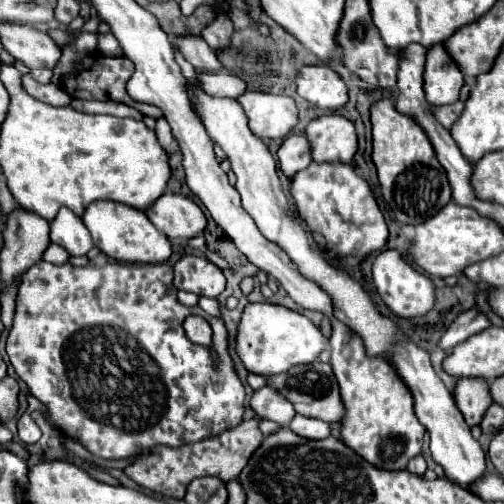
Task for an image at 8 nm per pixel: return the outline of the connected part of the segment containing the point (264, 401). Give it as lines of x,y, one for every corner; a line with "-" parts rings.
264,386
260,390
254,392
252,400
250,400
252,410
266,420
274,420
280,426
288,426
290,420
296,416
294,406
290,404
290,400
286,400
276,388
272,386

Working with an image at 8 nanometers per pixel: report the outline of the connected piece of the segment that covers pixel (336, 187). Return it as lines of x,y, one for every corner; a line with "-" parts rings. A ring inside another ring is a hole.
310,164
304,170
296,172
292,178
290,194
294,198
296,210
300,218
308,224
310,232
318,232
326,240
326,248
335,250
338,256
368,256
370,252
378,252
384,248
386,238
388,238
388,228
384,222
384,216
366,184
364,178
360,178
352,166
348,164

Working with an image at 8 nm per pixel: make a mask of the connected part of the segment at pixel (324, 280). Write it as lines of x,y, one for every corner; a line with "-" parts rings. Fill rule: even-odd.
186,82
186,92
192,100
196,116
202,120
208,136
218,144
232,166
232,172
236,174
236,190
240,192
242,198
242,208
252,216
256,226
262,230
262,234
276,244
280,244
294,262
298,262
298,270
306,274
306,278
322,284
322,288
332,296
334,300
334,316
342,320
346,326
356,330
364,344
368,354
388,354
392,364
396,366
398,374
404,378
408,384
412,396
414,396
414,410
418,420
426,426
430,434
430,452
434,462
438,462
444,468
446,478
464,488
466,492
472,492
472,484
480,480
486,474
486,456
484,450
480,448
478,440
472,438
470,426
464,422
462,412
458,412
458,406
452,398
452,394
446,390
442,380
436,376
432,364
430,364
430,354
422,348
418,348
414,342
406,342
404,336
396,330
394,322
390,318
380,316
380,312
374,308
372,300
368,294
362,290
362,286
352,280
344,270
338,270
330,266
324,258
320,258
312,248
306,238
306,232
302,224
290,216
290,202
282,194
280,180
276,174
276,160
272,158
270,150
264,146
264,142
250,132
244,108
238,104
234,98
218,98
210,96
202,90
200,82

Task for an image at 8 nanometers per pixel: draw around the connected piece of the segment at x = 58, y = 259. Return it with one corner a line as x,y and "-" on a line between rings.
50,244
50,246
46,248
46,252
44,252
44,258
46,258
50,264
64,264
64,262
70,260
70,254
68,254
62,246

